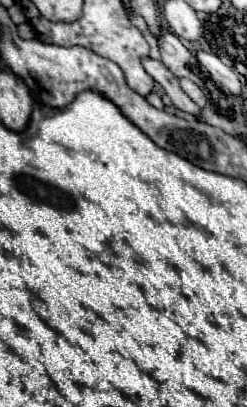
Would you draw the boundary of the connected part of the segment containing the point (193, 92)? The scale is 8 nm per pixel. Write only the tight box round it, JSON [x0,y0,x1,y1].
[181,78,207,108]

